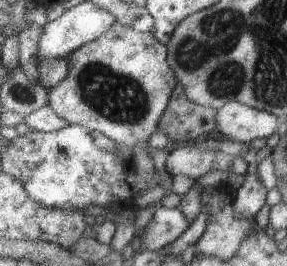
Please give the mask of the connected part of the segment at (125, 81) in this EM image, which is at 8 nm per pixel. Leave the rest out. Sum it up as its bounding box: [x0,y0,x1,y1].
[49,22,180,155]

